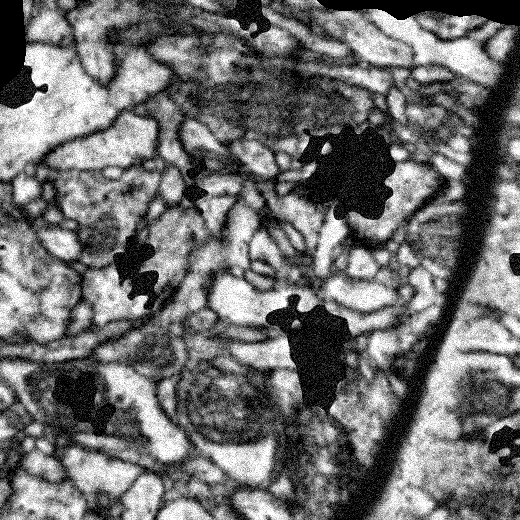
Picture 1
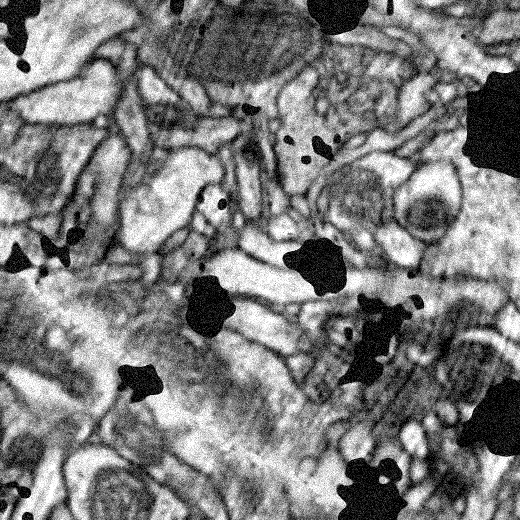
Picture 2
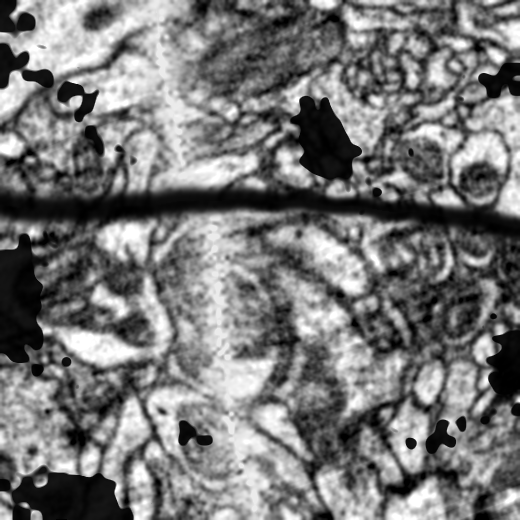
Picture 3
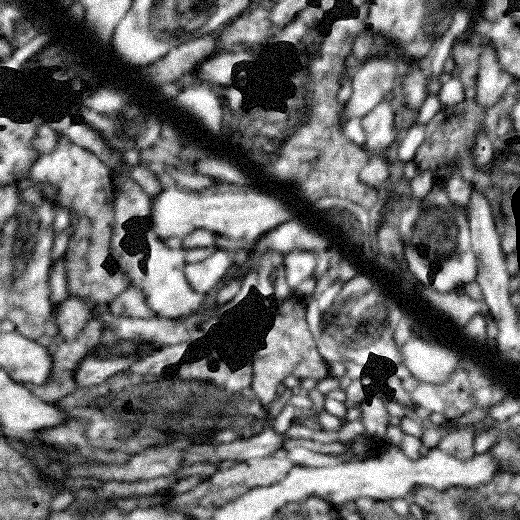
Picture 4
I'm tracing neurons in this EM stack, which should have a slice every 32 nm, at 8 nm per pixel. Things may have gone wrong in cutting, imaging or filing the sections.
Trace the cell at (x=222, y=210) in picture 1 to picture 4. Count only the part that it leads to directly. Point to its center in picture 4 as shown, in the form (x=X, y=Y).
(x=128, y=303)

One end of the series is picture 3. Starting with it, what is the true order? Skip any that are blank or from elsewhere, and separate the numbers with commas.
3, 2, 4, 1

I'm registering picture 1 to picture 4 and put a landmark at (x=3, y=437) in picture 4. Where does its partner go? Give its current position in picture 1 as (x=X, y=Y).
(x=122, y=39)

